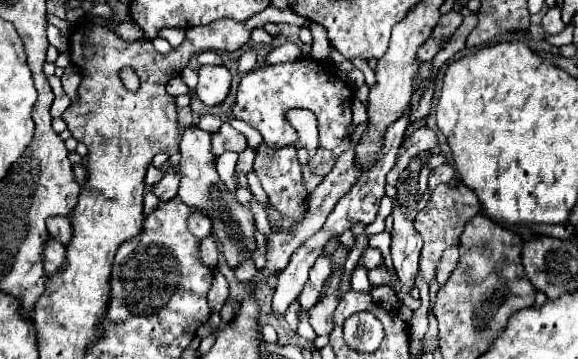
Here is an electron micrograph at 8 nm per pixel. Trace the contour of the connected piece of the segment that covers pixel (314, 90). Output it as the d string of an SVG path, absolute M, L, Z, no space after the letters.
M298 60L292 64L260 66L242 76L232 114L234 118L244 120L252 128L256 128L262 134L266 146L284 148L296 144L296 130L286 122L286 110L308 108L318 120L320 146L332 150L342 144L346 128L352 122L352 94L352 86L348 82L340 82L322 62Z

